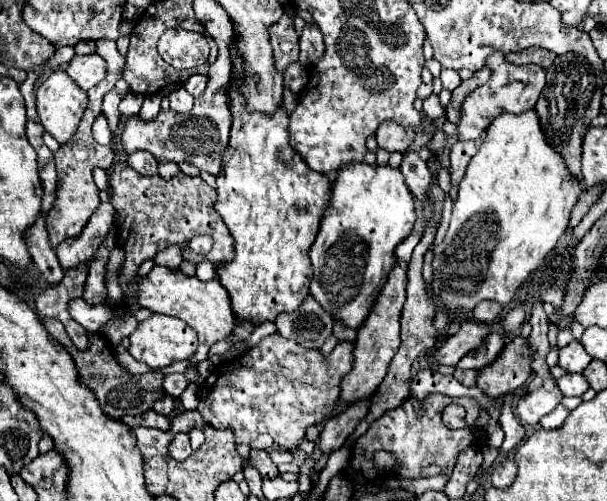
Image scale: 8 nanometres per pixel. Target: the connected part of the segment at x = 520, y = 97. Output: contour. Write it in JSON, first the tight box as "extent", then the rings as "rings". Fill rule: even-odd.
{"extent":[457,53,545,141],"rings":[[[491,53],[491,57],[487,57],[485,67],[491,69],[491,79],[483,85],[479,85],[479,89],[473,89],[463,105],[461,105],[461,113],[459,113],[459,121],[457,121],[457,139],[459,141],[469,141],[469,139],[479,139],[481,133],[489,127],[489,123],[493,121],[493,117],[501,115],[501,113],[525,113],[529,109],[535,107],[535,101],[539,99],[543,87],[545,87],[545,69],[539,65],[513,65],[509,61],[505,61],[503,53]]]}

